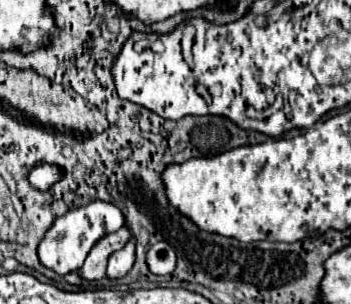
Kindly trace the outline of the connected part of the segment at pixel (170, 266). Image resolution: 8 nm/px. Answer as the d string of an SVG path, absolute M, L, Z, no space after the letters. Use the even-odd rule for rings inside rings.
M159 241L147 251L147 267L155 275L169 275L176 266L176 254L169 243Z

